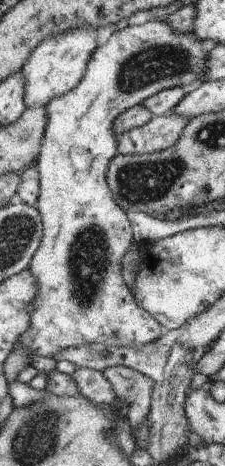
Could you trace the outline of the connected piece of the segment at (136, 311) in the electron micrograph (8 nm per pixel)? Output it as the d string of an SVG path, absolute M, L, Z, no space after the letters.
M146 20L142 25L134 27L125 27L114 32L108 41L96 49L96 53L89 59L88 69L85 71L85 77L78 83L73 90L68 93L58 95L52 102L46 105L49 109L49 125L45 130L44 141L41 145L41 151L36 158L36 169L41 180L40 197L36 203L36 208L41 214L41 220L44 224L44 237L41 241L41 247L34 254L33 261L30 262L29 270L33 273L34 279L37 280L37 287L40 288L40 293L37 295L36 302L33 303L33 311L29 317L29 326L27 330L17 338L16 347L23 348L33 355L40 357L54 358L59 352L68 348L78 346L98 344L103 346L118 346L118 347L136 347L144 346L153 340L154 336L159 336L164 333L161 325L151 316L149 312L142 309L134 299L133 292L130 291L128 284L125 282L124 273L122 272L122 257L126 255L126 251L136 247L132 237L132 229L126 211L118 205L114 199L113 193L110 191L108 184L108 169L109 163L113 161L117 153L117 131L115 130L116 119L122 113L131 107L142 104L145 99L152 97L159 91L170 89L173 87L181 87L185 90L190 90L196 87L204 79L204 63L206 63L206 55L208 52L202 50L204 39L198 39L198 35L194 35L194 31L189 33L181 33L174 31L174 27L170 27L170 23L166 21Z

